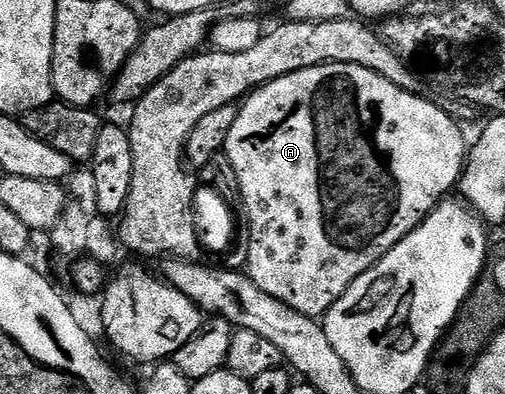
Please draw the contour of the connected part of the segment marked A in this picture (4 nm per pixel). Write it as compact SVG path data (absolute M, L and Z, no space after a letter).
M354 64L311 66L307 70L275 78L275 82L260 85L244 97L237 109L235 126L231 126L231 134L227 134L223 154L231 166L235 166L235 178L239 178L239 200L245 203L244 219L249 226L247 274L255 286L271 294L271 298L287 302L287 306L291 306L291 310L299 310L299 314L324 317L330 306L339 302L339 298L347 294L347 290L364 272L375 267L402 238L411 234L437 209L437 205L452 193L449 192L452 188L454 191L458 187L461 174L465 171L467 140L465 144L462 125L446 109L445 112L439 105L424 100L421 94L408 92L405 88L395 86L395 82L387 82L387 78L375 74L375 70Z

